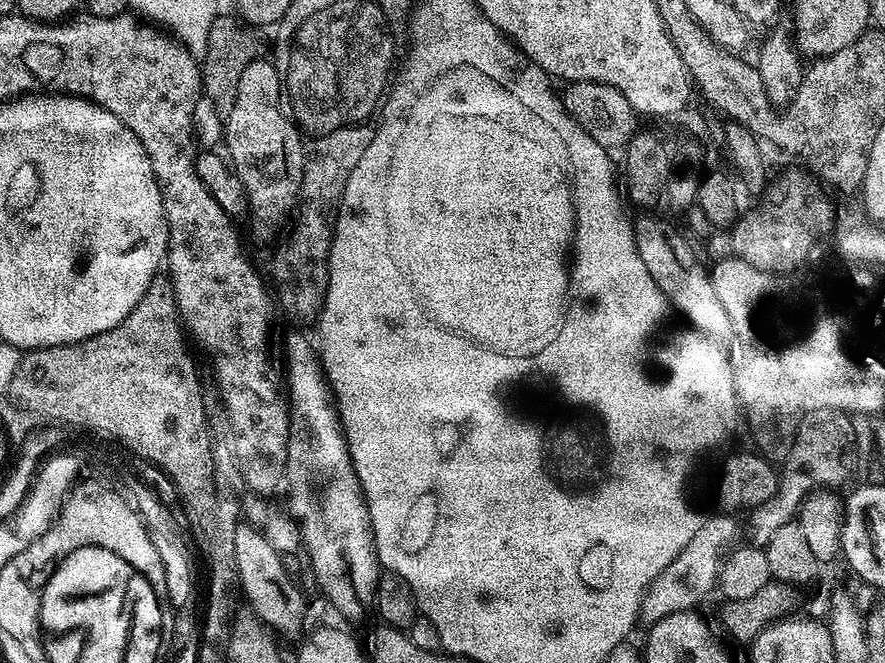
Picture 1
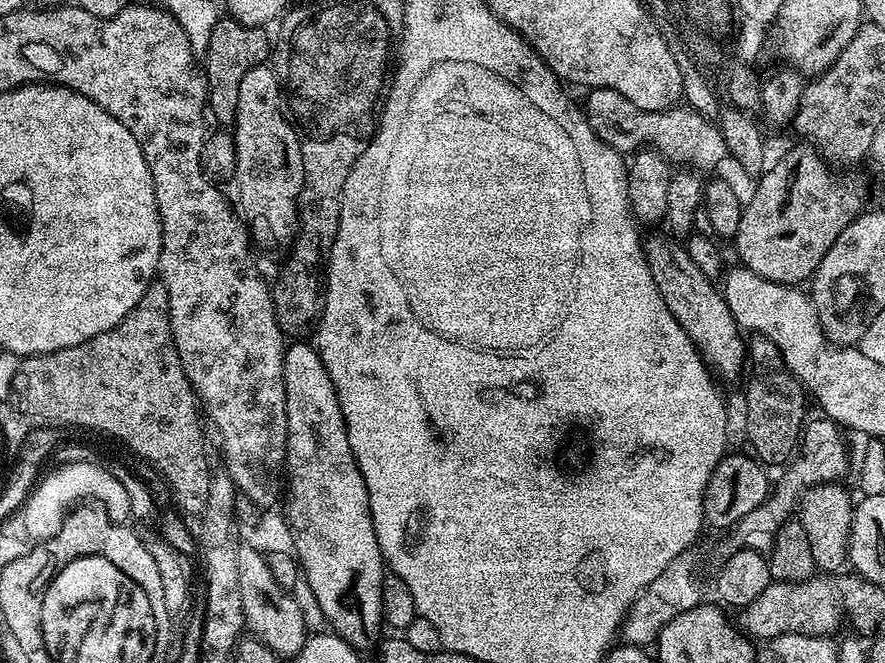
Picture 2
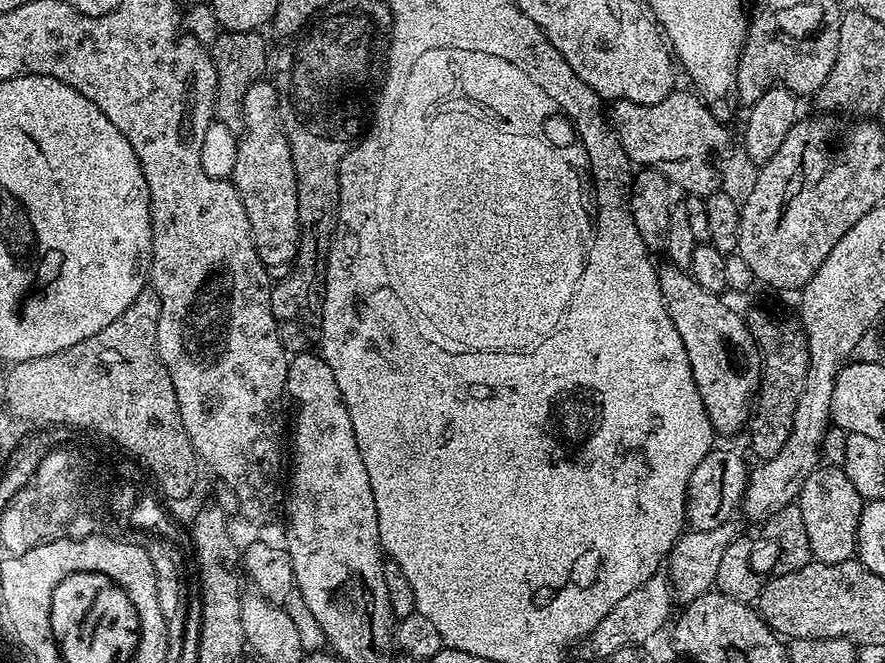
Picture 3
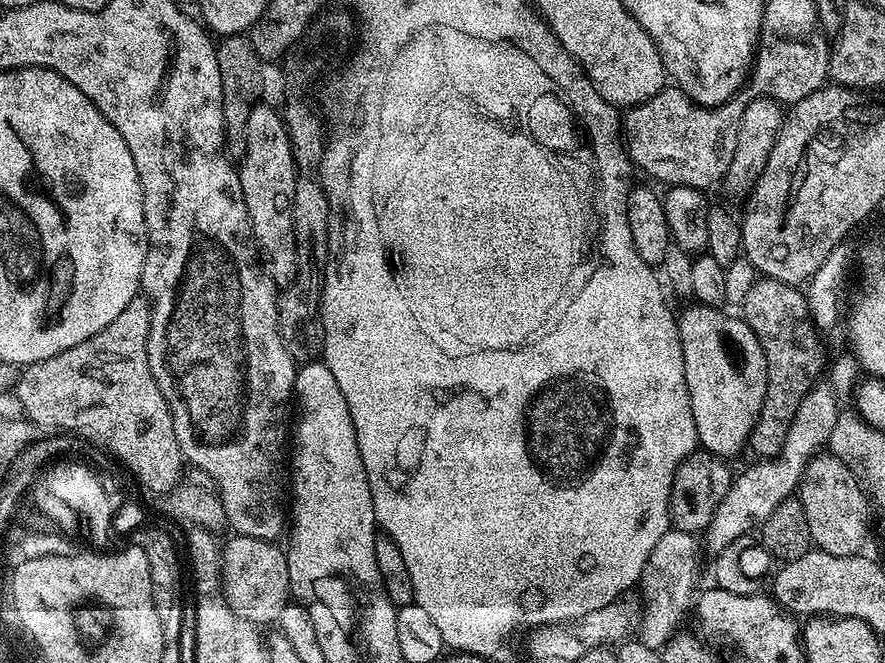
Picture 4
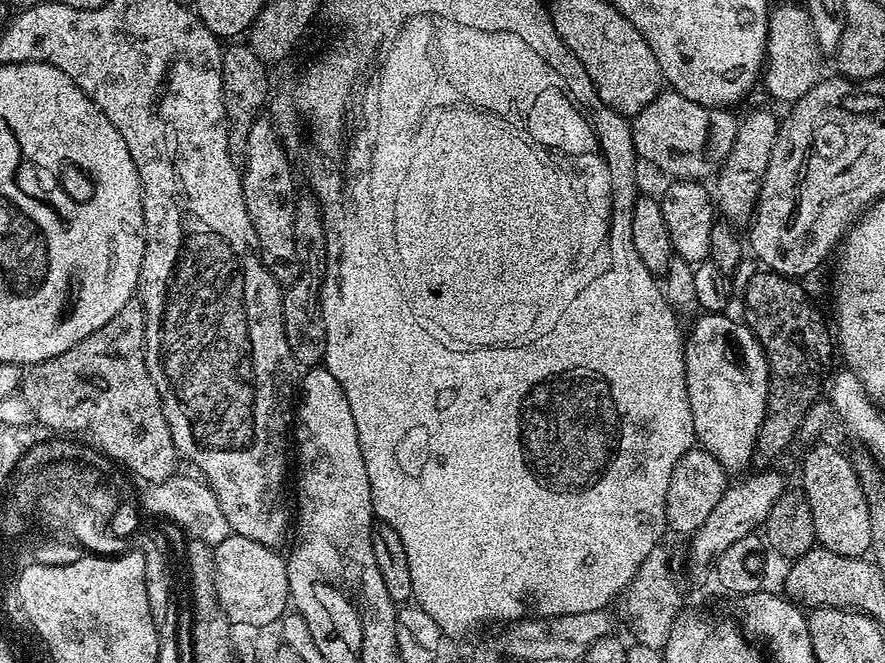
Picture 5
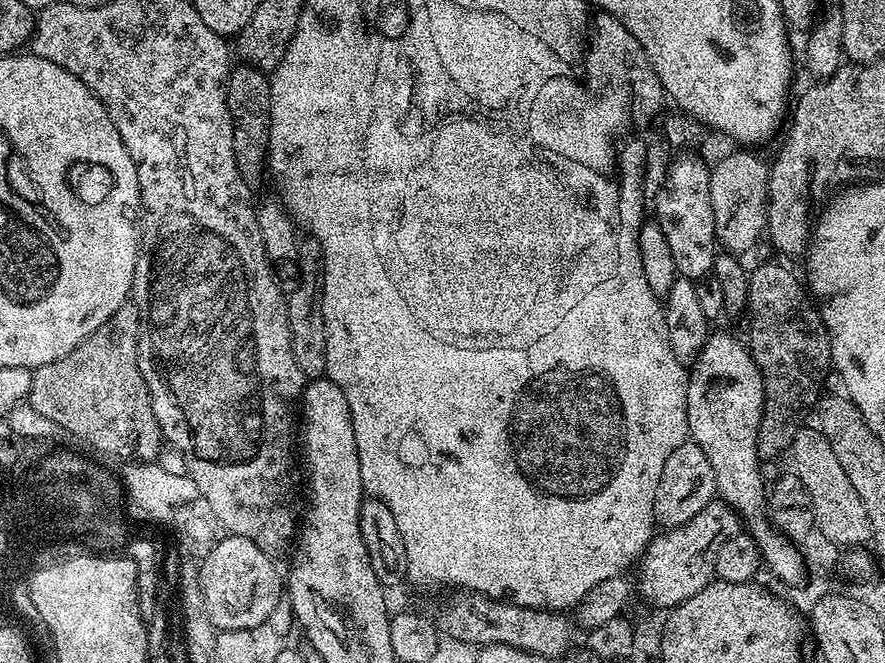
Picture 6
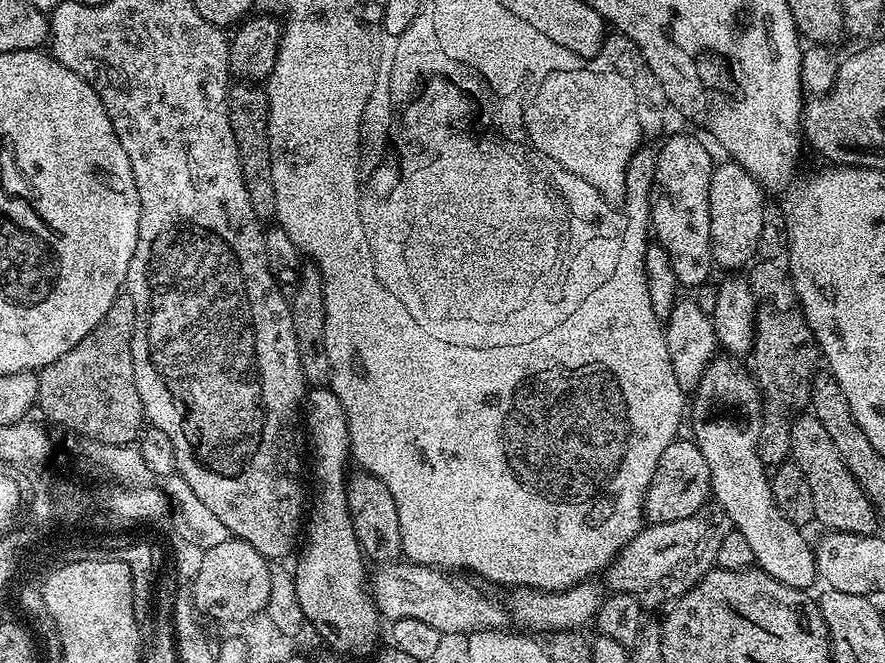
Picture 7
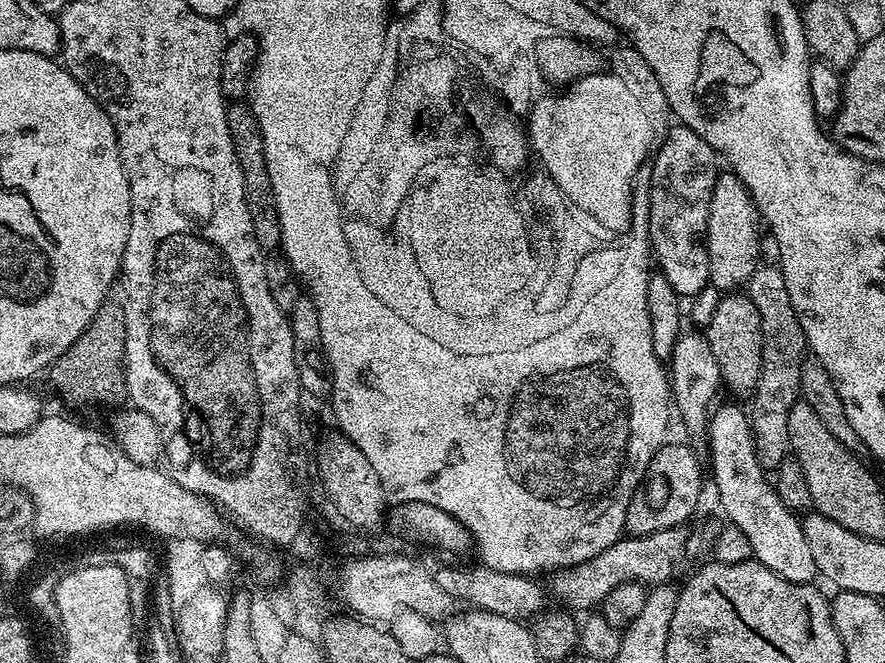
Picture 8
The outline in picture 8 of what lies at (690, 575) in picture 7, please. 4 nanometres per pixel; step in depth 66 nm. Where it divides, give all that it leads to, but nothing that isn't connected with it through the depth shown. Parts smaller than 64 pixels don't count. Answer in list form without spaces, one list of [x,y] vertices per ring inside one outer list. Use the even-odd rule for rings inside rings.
[[[687,527],[667,528],[645,536],[625,535],[617,544],[602,550],[594,558],[572,568],[557,568],[547,577],[547,591],[556,600],[561,600],[563,607],[595,609],[614,590],[614,586],[622,586],[635,580],[637,584],[655,586],[669,583],[692,560],[692,540],[688,537]]]

